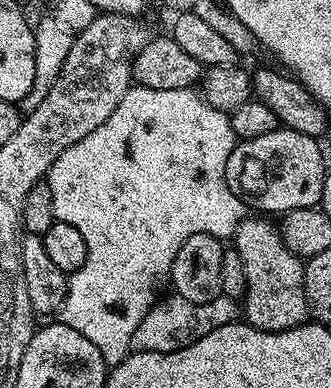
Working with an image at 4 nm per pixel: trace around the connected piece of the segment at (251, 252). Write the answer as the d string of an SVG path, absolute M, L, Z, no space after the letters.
M253 217L243 219L232 240L233 250L240 253L240 257L244 261L244 274L248 276L248 289L244 300L244 319L251 327L261 331L287 331L293 327L299 327L308 319L306 294L304 293L306 269L303 260L290 252L285 245L279 228L266 220L269 218L258 218L262 219L253 219Z

